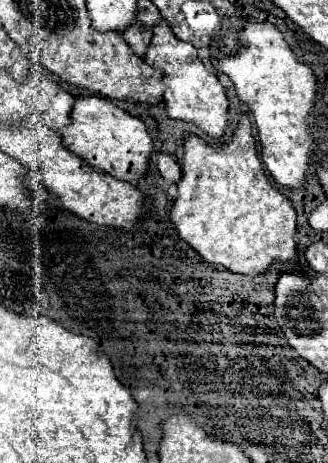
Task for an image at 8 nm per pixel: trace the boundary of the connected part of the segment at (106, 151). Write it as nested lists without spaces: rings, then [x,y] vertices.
[[[78,97],[70,117],[70,125],[60,131],[66,149],[84,159],[96,171],[104,171],[128,183],[146,175],[154,145],[146,125],[140,119],[102,97]]]

